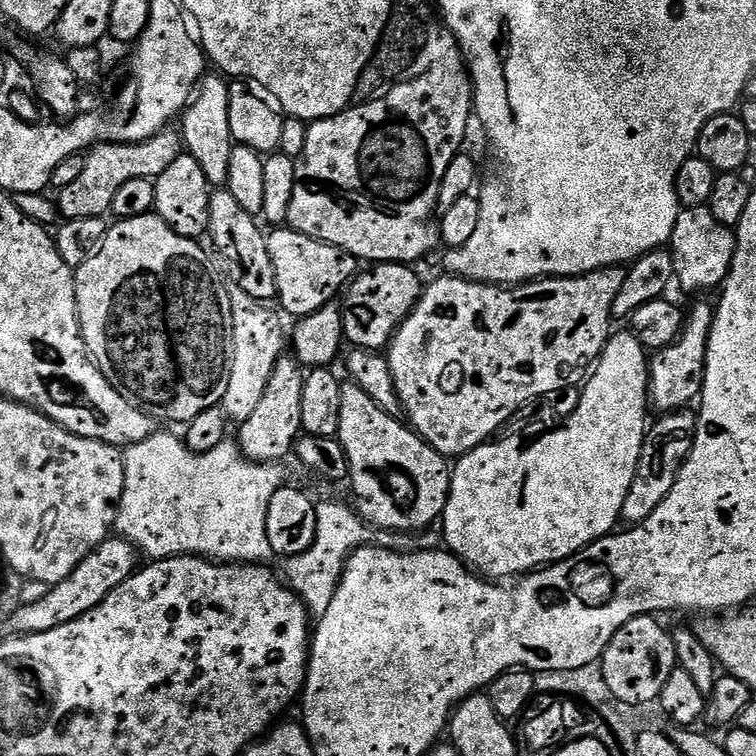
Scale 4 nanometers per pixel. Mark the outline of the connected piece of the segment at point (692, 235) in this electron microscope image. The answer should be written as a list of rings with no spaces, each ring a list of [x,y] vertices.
[[[707,206],[685,208],[676,223],[670,251],[676,271],[675,283],[681,284],[688,292],[708,292],[711,288],[719,289],[732,268],[732,259],[736,253],[736,233],[718,222],[718,218],[714,218]]]

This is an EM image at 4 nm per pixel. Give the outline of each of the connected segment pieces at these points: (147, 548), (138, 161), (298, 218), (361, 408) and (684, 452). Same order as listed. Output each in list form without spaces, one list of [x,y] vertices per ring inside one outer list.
[[[157,430],[150,438],[146,438],[137,444],[129,444],[123,449],[124,469],[126,470],[126,486],[122,490],[122,502],[116,515],[115,531],[123,539],[128,540],[133,548],[144,552],[152,560],[169,560],[171,556],[203,556],[213,562],[227,562],[230,564],[264,564],[268,559],[273,559],[274,553],[270,546],[270,538],[266,534],[266,510],[270,510],[270,498],[279,488],[285,487],[283,467],[275,464],[256,464],[252,460],[244,459],[244,452],[240,449],[239,443],[225,438],[214,450],[205,452],[191,452],[187,443],[168,432]]]
[[[172,131],[160,132],[141,144],[97,144],[87,153],[82,178],[55,193],[54,199],[59,215],[64,220],[107,217],[112,211],[112,203],[118,195],[118,190],[122,190],[126,182],[134,182],[134,178],[155,181],[157,176],[174,163],[174,158],[182,155],[181,133]]]
[[[439,26],[432,33],[427,33],[426,40],[430,45],[430,59],[427,68],[423,72],[405,80],[398,89],[397,98],[386,100],[375,100],[369,104],[356,104],[344,109],[343,112],[336,113],[335,116],[327,116],[324,120],[313,120],[308,124],[306,134],[306,146],[302,154],[296,160],[296,181],[294,182],[294,198],[290,198],[290,210],[288,211],[287,227],[296,232],[306,234],[315,240],[321,240],[327,244],[338,246],[346,250],[357,261],[372,260],[368,262],[383,262],[385,264],[407,264],[411,265],[412,260],[420,260],[423,256],[428,256],[436,247],[441,247],[442,237],[440,225],[432,216],[437,215],[436,203],[442,182],[446,178],[446,169],[450,167],[450,162],[465,147],[464,135],[468,132],[468,119],[474,116],[474,93],[472,90],[472,78],[466,67],[463,52],[460,51],[460,44],[456,41],[456,35],[447,26]]]
[[[348,382],[344,384],[342,390],[342,422],[340,423],[339,434],[340,445],[346,450],[346,458],[348,459],[348,480],[352,484],[352,492],[357,496],[354,501],[354,507],[373,528],[384,528],[388,532],[422,532],[433,527],[432,524],[441,519],[446,510],[446,502],[450,494],[450,486],[452,485],[452,468],[449,461],[441,456],[439,452],[425,442],[425,440],[416,433],[403,419],[386,414],[386,410],[379,408],[374,402],[374,398],[370,398],[370,394],[366,394],[366,390],[362,390],[357,384]]]
[[[688,410],[669,412],[661,415],[660,421],[649,427],[642,446],[640,465],[634,474],[634,482],[630,486],[630,494],[626,494],[626,502],[622,506],[622,517],[629,525],[641,524],[658,506],[662,506],[662,498],[674,490],[674,482],[678,478],[684,459],[690,454],[692,444],[696,441],[696,416]]]

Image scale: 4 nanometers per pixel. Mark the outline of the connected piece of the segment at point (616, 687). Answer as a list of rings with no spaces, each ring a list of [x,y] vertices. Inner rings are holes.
[[[651,615],[626,622],[626,626],[622,626],[622,630],[618,630],[618,634],[614,634],[606,646],[602,657],[606,683],[611,699],[621,705],[659,701],[666,678],[670,678],[670,674],[678,667],[672,632],[664,629],[656,620],[659,619]]]

